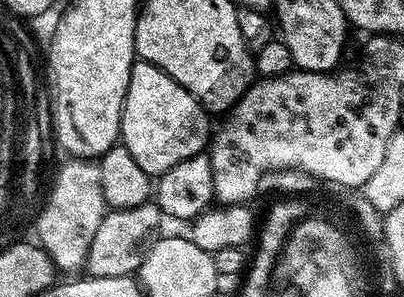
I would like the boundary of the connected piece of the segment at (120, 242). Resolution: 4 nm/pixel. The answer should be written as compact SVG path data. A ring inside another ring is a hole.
M152 200L138 204L137 207L109 209L104 215L102 224L98 224L98 232L94 232L90 252L84 261L83 269L87 277L133 277L139 271L142 260L146 260L156 239L161 237L160 222L162 223L160 209Z

